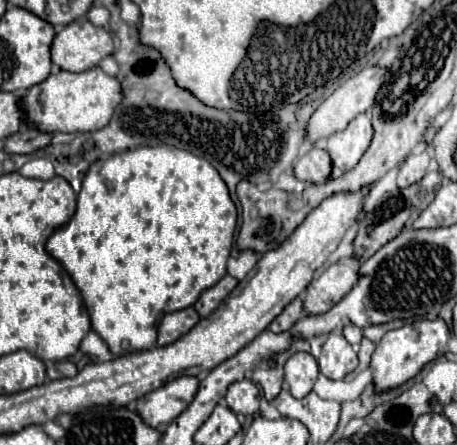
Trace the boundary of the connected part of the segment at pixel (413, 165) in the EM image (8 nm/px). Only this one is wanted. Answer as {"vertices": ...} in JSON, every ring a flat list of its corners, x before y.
{"vertices":[[427,152,409,154,409,158,401,164,401,170,399,170,399,176,397,176,397,186,407,188,407,186,419,182,427,172,429,162,431,162,431,156]]}

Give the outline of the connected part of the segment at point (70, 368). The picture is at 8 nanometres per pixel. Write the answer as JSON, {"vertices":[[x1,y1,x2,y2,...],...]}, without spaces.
{"vertices":[[61,360,61,362,47,362,47,376,49,380,57,380,57,378,69,378,75,376,77,368,73,362,69,360]]}

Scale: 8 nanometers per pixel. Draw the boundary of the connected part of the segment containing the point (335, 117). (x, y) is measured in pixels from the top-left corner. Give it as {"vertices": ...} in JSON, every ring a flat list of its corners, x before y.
{"vertices":[[369,66,369,68,363,68,361,72,357,72,355,76,351,76,345,84,341,84,327,100,323,100,323,104,313,112,311,120,309,120,309,126,307,126,307,138,311,142,317,142,321,138,327,138,339,130,345,130,347,124,361,112,367,112,369,108,375,106,375,98,377,98,377,92,379,88,383,86,385,78,389,74,389,68,383,68,383,66]]}

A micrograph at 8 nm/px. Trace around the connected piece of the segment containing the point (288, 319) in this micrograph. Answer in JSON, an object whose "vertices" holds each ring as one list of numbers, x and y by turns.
{"vertices":[[295,298,295,300,271,322,269,330,275,332,275,334,287,332,287,330,291,330,291,326,301,318,301,314,303,314,303,302,301,302,299,298]]}

